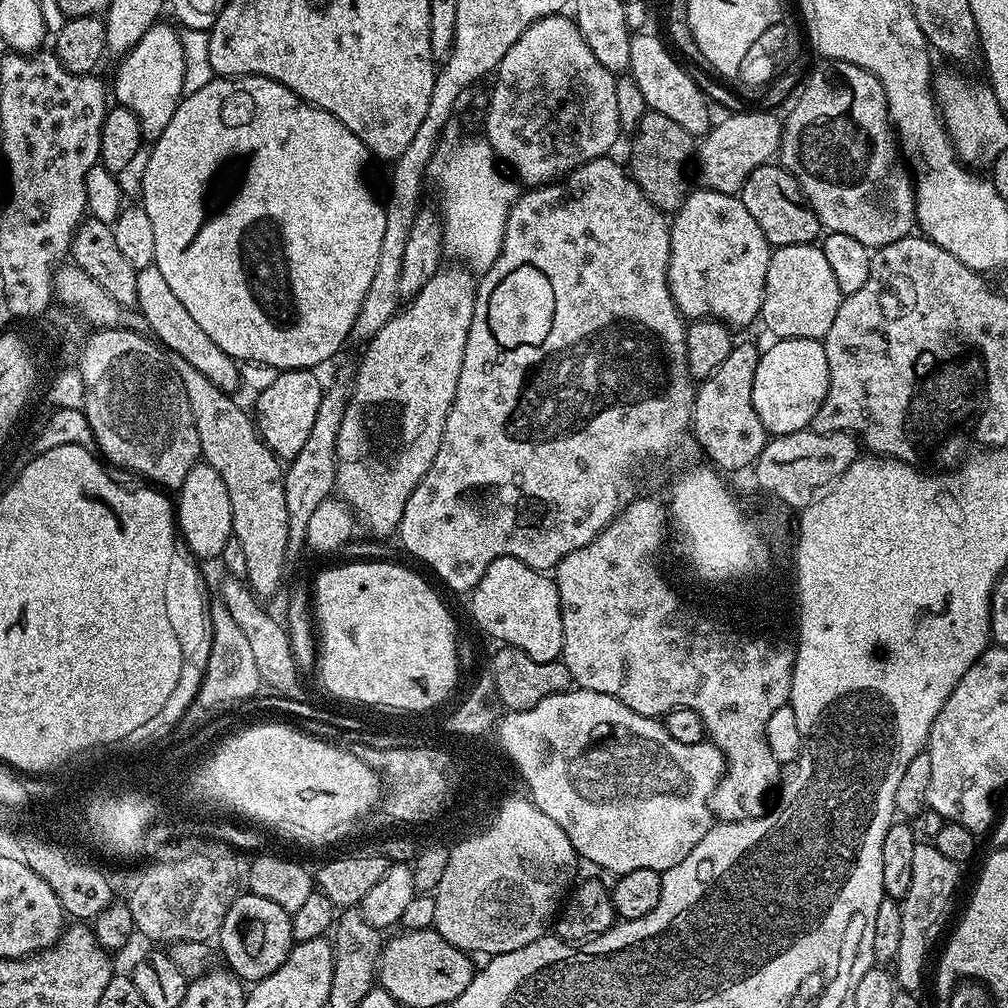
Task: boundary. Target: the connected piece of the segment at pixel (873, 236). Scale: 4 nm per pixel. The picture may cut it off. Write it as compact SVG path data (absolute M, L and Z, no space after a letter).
M833 60L831 62L821 63L821 68L816 68L812 72L812 77L808 80L808 86L795 97L796 105L788 112L788 117L783 117L784 133L780 139L780 150L778 153L778 163L780 167L785 168L792 177L796 179L800 186L804 199L814 210L814 214L820 219L821 229L828 232L837 232L838 234L850 234L857 242L862 242L870 250L875 250L886 246L890 242L898 242L903 236L909 235L917 227L916 223L916 189L914 187L913 177L909 169L903 163L896 164L898 160L898 141L894 131L894 125L888 118L888 103L886 94L882 90L882 82L874 74L867 72L862 66L854 66L850 62Z

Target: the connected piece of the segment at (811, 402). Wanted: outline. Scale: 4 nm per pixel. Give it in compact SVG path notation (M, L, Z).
M777 339L761 351L758 370L754 370L754 410L762 418L762 426L772 436L803 432L811 425L818 406L826 398L828 363L826 350L819 340Z

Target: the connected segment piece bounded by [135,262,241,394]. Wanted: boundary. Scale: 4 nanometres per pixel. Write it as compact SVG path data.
M153 262L137 271L136 281L138 290L136 291L135 307L146 318L152 336L172 356L181 356L183 360L190 362L190 366L194 366L194 370L198 370L206 378L210 378L210 382L214 382L214 386L218 386L226 393L235 393L235 388L240 384L241 365L225 354L221 348L214 346L213 340L202 331L202 326L198 326L198 322L194 322L194 318L190 318L186 306L182 306L182 302L170 291L166 278L162 278L162 270L158 270L158 266Z

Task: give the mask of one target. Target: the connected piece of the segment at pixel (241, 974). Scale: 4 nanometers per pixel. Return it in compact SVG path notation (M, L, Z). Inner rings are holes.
M240 894L230 910L226 910L226 918L218 933L219 940L224 960L229 964L225 965L241 981L255 982L274 974L274 970L286 962L294 943L292 918L289 912L278 906L278 902L270 902L270 898Z

